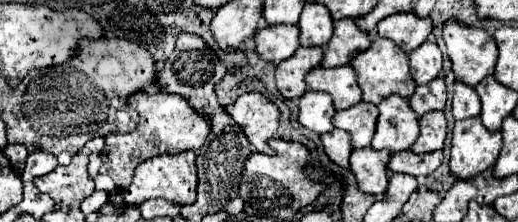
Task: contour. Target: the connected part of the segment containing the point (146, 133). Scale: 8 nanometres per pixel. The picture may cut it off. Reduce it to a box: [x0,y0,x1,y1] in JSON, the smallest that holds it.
[100,92,210,190]

